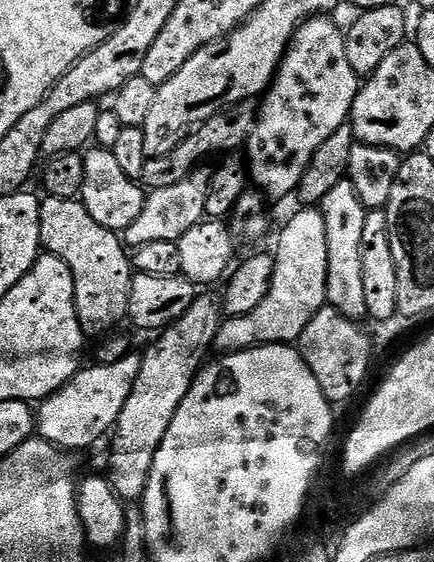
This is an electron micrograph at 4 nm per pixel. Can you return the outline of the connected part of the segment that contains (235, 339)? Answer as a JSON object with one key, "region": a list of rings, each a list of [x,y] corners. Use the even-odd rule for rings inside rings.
{"region":[[[313,206],[300,209],[285,224],[285,229],[277,236],[277,252],[272,253],[273,277],[271,286],[267,290],[267,298],[251,310],[251,314],[230,316],[222,319],[219,334],[215,345],[216,351],[221,354],[230,352],[246,352],[248,348],[255,348],[262,344],[287,344],[292,345],[300,341],[303,330],[307,330],[307,322],[319,314],[321,308],[326,307],[327,301],[327,230],[323,226],[321,212]]]}

